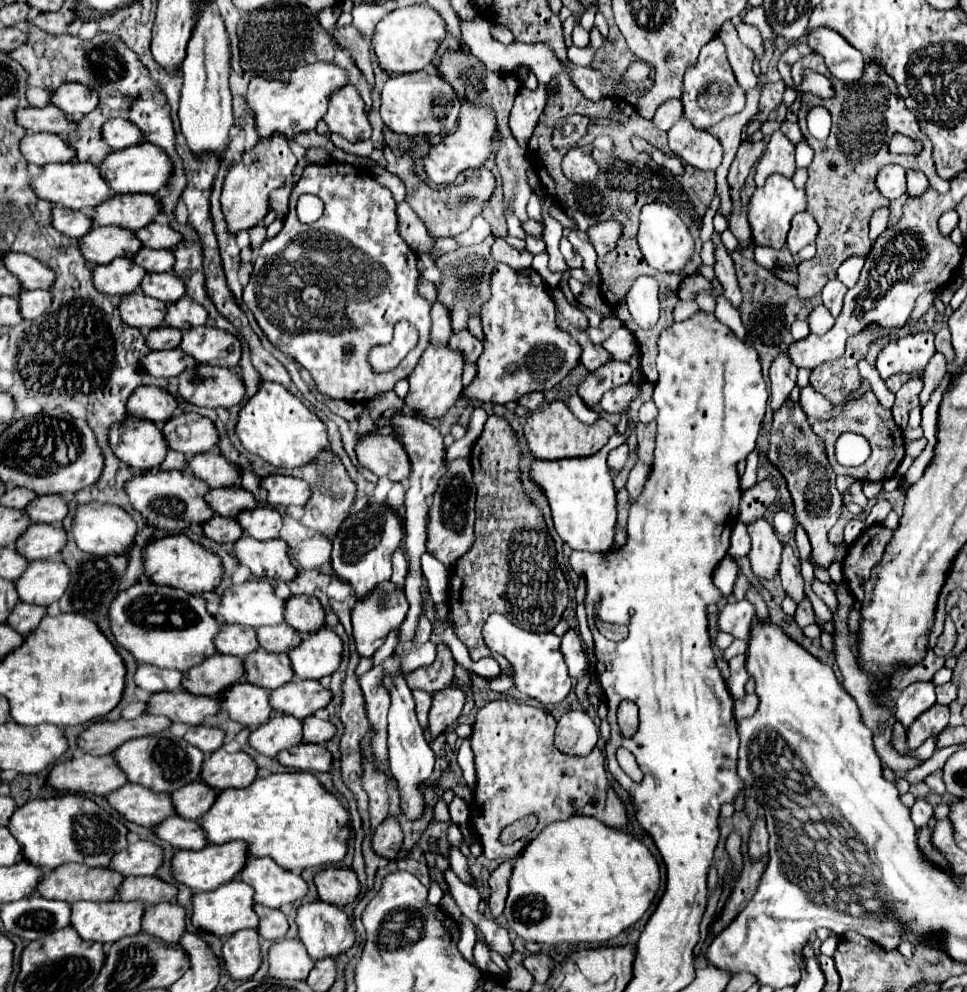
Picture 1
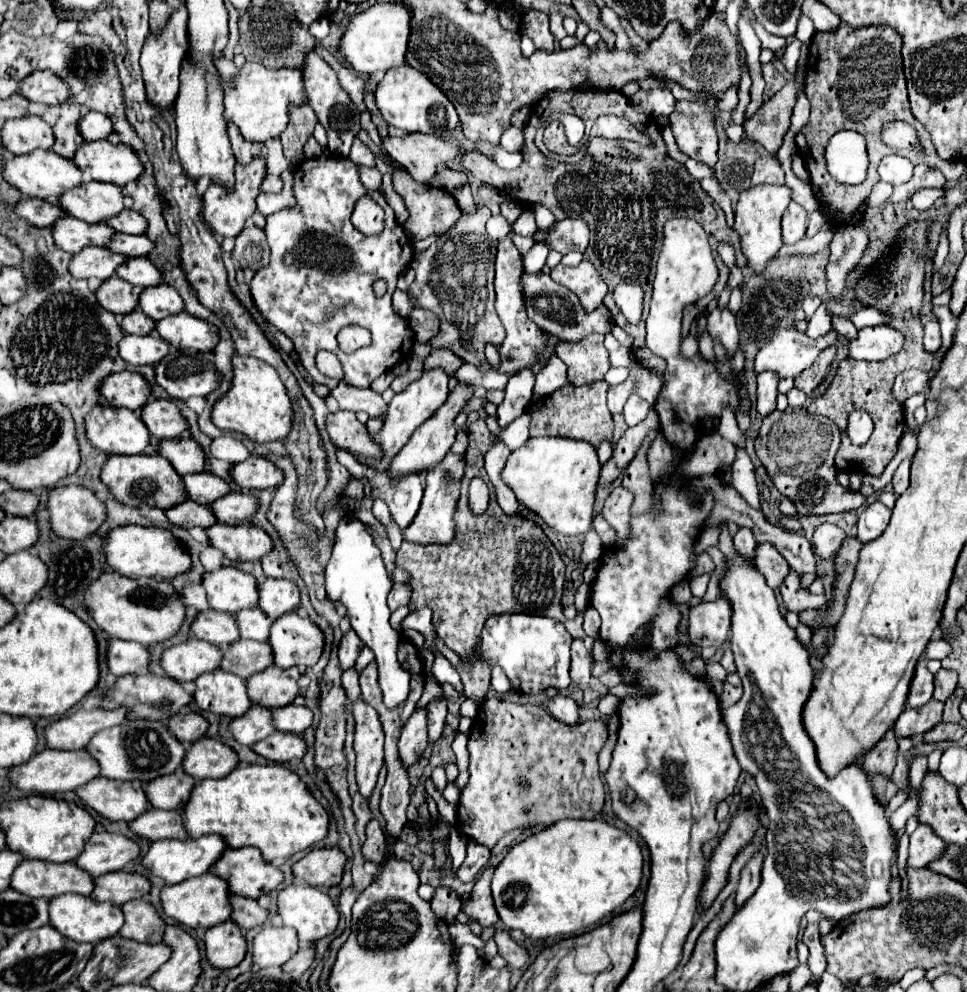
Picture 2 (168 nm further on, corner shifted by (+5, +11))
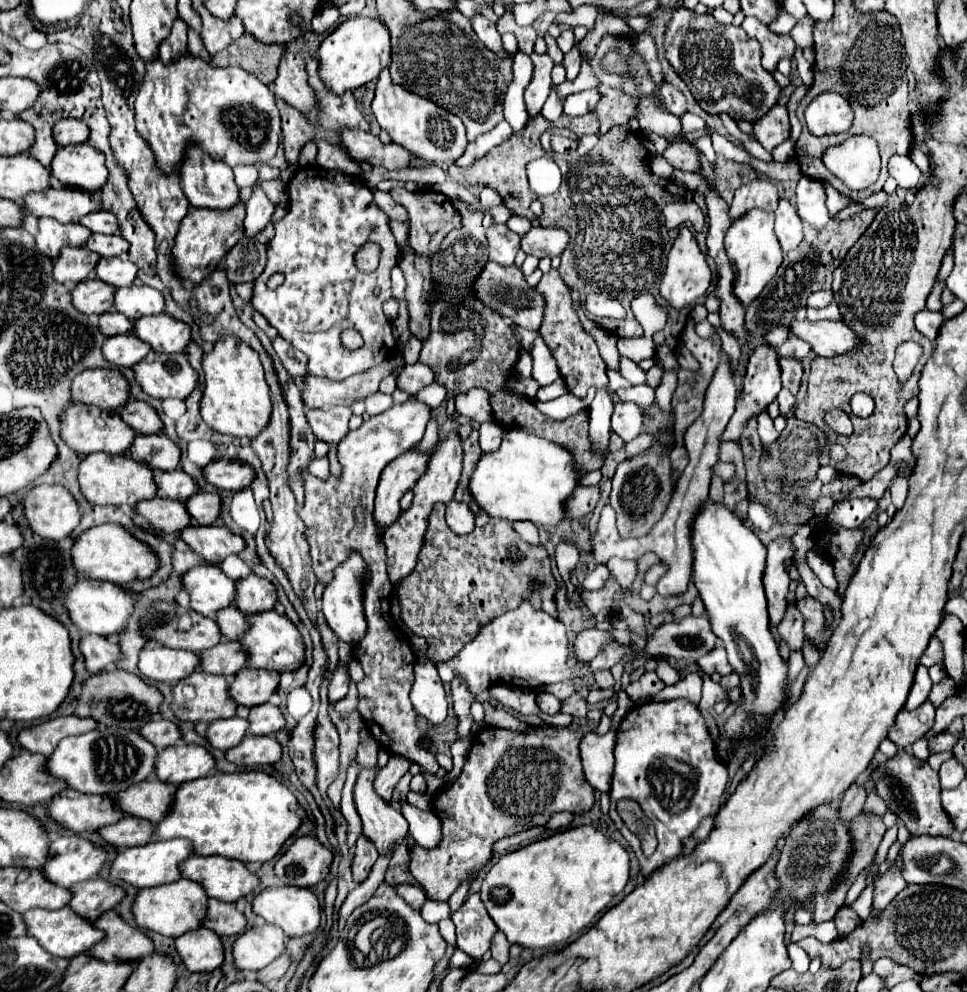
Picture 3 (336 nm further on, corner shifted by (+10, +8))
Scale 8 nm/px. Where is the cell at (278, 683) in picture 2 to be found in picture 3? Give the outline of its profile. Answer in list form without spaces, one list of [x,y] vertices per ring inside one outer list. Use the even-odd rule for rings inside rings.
[[[245,667],[235,675],[235,681],[229,687],[231,697],[245,707],[267,703],[269,697],[279,689],[279,677],[281,675],[275,671]]]

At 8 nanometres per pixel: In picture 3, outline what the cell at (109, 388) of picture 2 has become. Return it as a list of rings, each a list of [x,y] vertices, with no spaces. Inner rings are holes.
[[[87,369],[73,379],[71,395],[85,405],[119,411],[131,399],[131,387],[115,369]]]

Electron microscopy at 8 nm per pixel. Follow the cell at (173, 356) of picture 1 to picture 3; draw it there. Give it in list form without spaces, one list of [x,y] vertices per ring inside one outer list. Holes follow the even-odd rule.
[[[115,335],[109,337],[103,345],[103,355],[111,365],[117,367],[133,367],[151,351],[147,343],[143,343],[135,335]]]

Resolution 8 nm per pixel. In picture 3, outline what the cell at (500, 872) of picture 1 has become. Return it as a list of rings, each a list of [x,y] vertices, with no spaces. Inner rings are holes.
[[[471,893],[467,901],[451,915],[451,919],[457,927],[457,947],[473,959],[481,959],[481,955],[489,949],[497,927],[487,915],[479,893]]]

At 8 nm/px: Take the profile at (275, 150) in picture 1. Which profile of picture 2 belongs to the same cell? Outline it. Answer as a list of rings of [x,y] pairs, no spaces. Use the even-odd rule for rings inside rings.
[[[252,160],[248,166],[236,164],[236,188],[234,192],[224,192],[224,188],[220,188],[218,184],[210,184],[210,188],[206,190],[206,194],[202,196],[202,204],[204,204],[204,220],[206,224],[210,224],[210,228],[222,236],[238,236],[244,228],[244,222],[256,212],[256,196],[260,194],[260,184],[266,176],[266,164],[262,160]]]

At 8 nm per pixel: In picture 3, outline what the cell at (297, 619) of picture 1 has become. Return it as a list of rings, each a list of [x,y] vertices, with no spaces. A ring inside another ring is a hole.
[[[249,575],[247,579],[241,579],[237,583],[239,583],[239,599],[235,601],[239,611],[243,611],[245,615],[271,611],[275,607],[277,589],[271,581],[257,575]]]

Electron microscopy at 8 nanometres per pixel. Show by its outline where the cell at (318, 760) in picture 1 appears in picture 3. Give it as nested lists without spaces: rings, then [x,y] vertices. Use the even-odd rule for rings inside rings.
[[[247,735],[239,747],[227,751],[227,761],[237,767],[257,767],[257,765],[273,765],[281,761],[283,749],[275,737],[267,735]]]

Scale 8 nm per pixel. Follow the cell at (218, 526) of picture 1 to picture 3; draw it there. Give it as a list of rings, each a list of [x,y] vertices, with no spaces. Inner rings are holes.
[[[159,497],[159,499],[151,499],[149,503],[137,503],[135,511],[137,511],[135,523],[145,531],[157,535],[173,535],[193,525],[187,507],[181,501],[173,501],[173,499]]]

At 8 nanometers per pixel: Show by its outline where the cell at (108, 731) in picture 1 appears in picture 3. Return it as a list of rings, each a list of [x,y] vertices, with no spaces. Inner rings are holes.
[[[67,715],[67,717],[55,717],[55,719],[49,719],[45,723],[23,729],[19,733],[17,741],[27,751],[41,753],[41,755],[49,757],[61,739],[71,737],[71,735],[79,735],[79,733],[89,733],[93,729],[97,729],[95,719],[91,719],[91,717],[81,719],[77,715]]]

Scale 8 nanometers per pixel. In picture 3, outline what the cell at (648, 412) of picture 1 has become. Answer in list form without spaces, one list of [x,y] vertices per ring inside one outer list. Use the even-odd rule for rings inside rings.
[[[615,403],[611,417],[613,431],[627,443],[643,431],[643,413],[635,403]]]

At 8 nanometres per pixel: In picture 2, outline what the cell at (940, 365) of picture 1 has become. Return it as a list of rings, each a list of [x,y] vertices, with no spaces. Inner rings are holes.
[[[930,320],[924,324],[924,348],[928,352],[936,352],[940,346],[942,346],[942,340],[940,340],[938,320]]]

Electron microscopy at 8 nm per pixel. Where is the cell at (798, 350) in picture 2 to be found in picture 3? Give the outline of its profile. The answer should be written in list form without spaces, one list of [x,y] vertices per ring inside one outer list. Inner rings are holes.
[[[763,343],[759,345],[751,357],[749,357],[749,365],[747,365],[747,375],[745,375],[745,383],[743,383],[743,393],[737,399],[737,409],[733,413],[733,417],[729,419],[729,425],[725,427],[725,431],[721,435],[721,442],[737,441],[741,436],[741,429],[745,425],[745,421],[749,417],[757,417],[759,411],[763,411],[781,391],[781,369],[779,369],[779,355],[775,351],[775,347]]]

